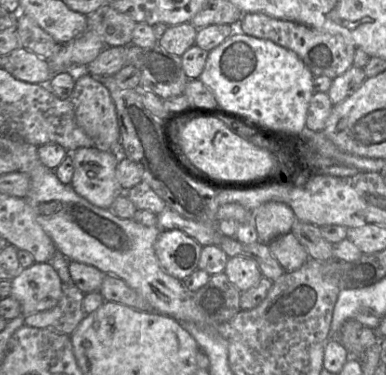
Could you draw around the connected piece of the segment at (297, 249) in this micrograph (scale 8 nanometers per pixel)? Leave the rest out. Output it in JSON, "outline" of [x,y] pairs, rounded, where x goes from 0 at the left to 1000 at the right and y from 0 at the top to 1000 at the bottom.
{"outline":[[[756,621],[718,632],[694,653],[702,677],[741,725],[780,715],[801,691],[795,669]]]}

